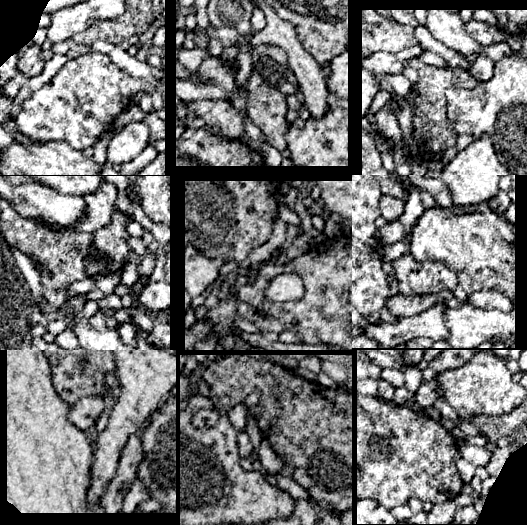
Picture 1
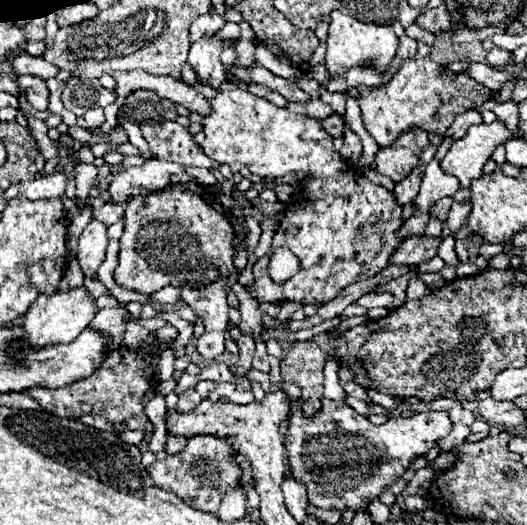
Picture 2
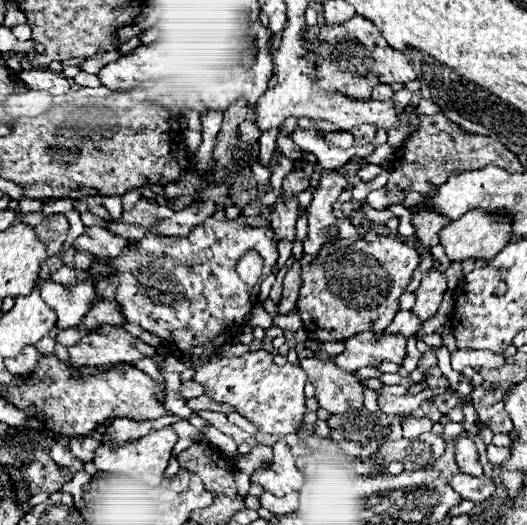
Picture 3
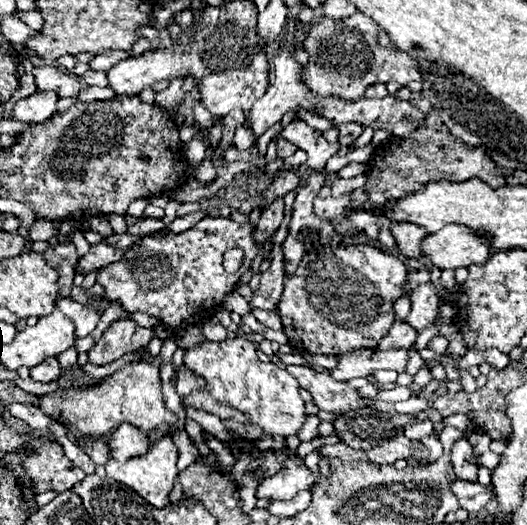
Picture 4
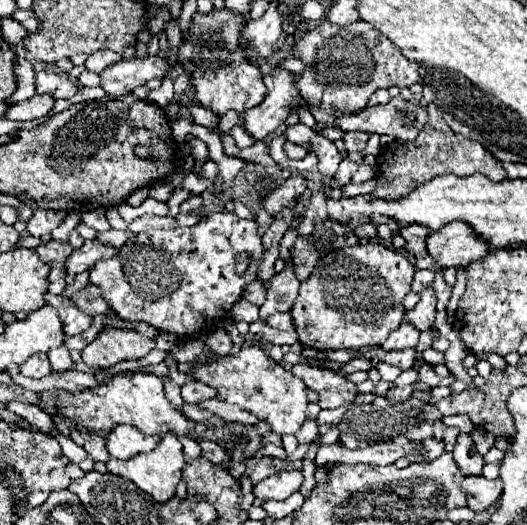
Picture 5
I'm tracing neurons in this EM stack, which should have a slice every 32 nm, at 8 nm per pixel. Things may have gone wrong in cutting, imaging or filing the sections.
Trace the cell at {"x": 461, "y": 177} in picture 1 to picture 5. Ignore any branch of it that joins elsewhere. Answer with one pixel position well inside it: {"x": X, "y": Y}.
{"x": 157, "y": 472}

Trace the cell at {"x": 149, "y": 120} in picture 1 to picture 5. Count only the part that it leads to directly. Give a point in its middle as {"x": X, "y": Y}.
{"x": 408, "y": 335}

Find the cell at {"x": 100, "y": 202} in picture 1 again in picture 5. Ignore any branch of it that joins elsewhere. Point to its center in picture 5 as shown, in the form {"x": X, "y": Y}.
{"x": 415, "y": 235}

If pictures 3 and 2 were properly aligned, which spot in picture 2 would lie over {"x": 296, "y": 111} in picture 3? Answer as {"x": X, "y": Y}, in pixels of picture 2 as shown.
{"x": 254, "y": 407}

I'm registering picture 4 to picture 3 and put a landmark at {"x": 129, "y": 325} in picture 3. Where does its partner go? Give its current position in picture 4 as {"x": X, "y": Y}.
{"x": 131, "y": 313}

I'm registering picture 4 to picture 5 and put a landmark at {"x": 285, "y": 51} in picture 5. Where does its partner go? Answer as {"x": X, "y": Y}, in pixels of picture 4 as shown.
{"x": 288, "y": 43}

